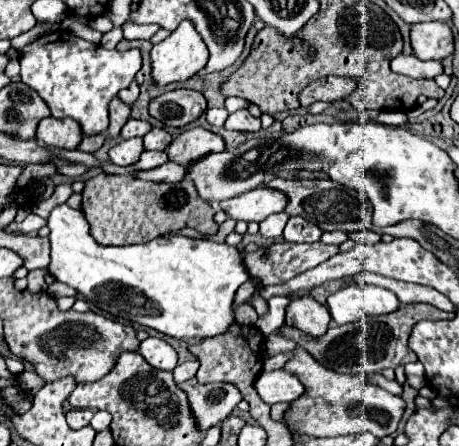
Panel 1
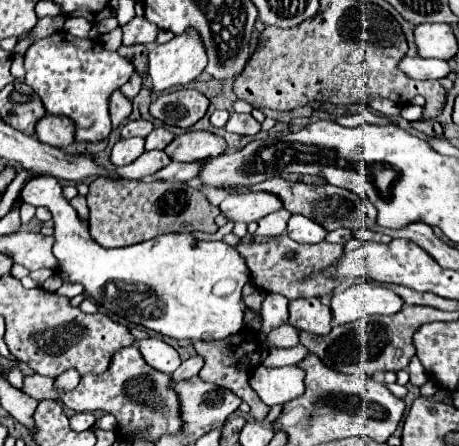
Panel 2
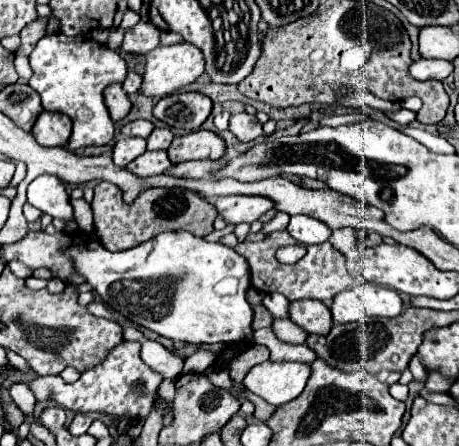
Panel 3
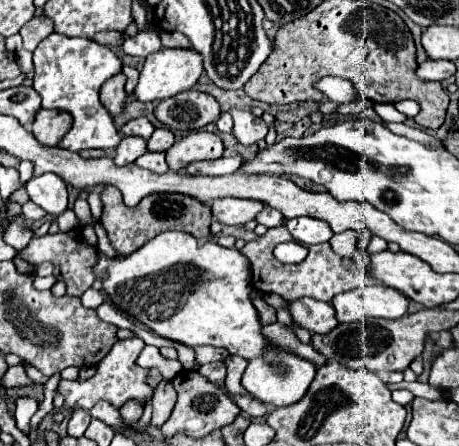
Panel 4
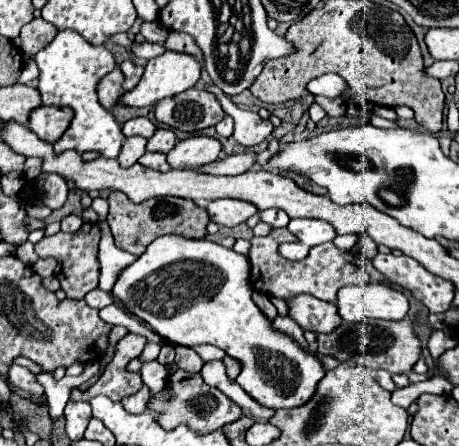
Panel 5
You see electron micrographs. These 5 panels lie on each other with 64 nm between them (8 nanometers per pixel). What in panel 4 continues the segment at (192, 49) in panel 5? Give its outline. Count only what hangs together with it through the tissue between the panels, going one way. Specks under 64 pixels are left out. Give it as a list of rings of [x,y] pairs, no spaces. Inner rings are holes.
[[[162,32],[160,38],[162,38],[162,46],[166,46],[166,48],[192,48],[192,44],[186,40],[186,36],[178,34],[178,32]]]

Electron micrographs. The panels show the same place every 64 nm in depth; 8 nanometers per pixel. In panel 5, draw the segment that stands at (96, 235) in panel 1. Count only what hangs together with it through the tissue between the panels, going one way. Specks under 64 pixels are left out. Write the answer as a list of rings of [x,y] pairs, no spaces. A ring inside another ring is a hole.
[[[112,192],[110,198],[110,212],[108,212],[108,226],[112,230],[114,242],[118,248],[140,256],[140,252],[146,250],[146,246],[166,234],[178,234],[184,238],[204,238],[206,236],[206,224],[210,222],[208,212],[198,208],[192,200],[184,198],[150,198],[146,202],[134,204],[126,194]]]

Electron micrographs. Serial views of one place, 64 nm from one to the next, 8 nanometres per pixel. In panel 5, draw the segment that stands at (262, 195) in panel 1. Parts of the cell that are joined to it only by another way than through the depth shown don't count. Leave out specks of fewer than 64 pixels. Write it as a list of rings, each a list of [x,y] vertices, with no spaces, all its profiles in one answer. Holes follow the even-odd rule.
[[[222,198],[222,200],[212,200],[208,204],[206,212],[208,212],[210,220],[220,226],[238,226],[238,224],[246,222],[252,214],[256,214],[258,208],[254,204],[240,202],[234,198]]]

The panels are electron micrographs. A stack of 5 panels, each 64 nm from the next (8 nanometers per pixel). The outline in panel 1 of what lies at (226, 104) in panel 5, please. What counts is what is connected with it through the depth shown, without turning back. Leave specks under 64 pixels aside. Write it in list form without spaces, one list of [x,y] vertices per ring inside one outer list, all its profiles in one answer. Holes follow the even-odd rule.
[[[240,110],[228,116],[224,128],[238,130],[238,132],[258,132],[260,130],[260,118],[254,118],[248,110]]]

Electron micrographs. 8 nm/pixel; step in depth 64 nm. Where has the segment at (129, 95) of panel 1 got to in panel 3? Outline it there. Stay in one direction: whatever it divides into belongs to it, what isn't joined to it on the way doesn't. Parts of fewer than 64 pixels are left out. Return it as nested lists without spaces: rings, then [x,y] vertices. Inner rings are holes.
[[[128,70],[128,76],[126,76],[126,80],[124,80],[124,90],[128,92],[128,94],[136,94],[138,92],[138,88],[140,88],[140,76],[134,72],[134,70]]]

